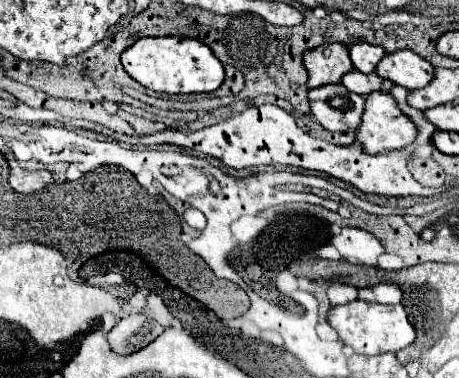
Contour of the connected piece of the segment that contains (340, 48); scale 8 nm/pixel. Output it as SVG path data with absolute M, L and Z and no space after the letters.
M342 43L320 45L304 55L304 65L308 69L308 87L322 87L330 83L340 83L346 73L350 73L352 61L348 47Z

